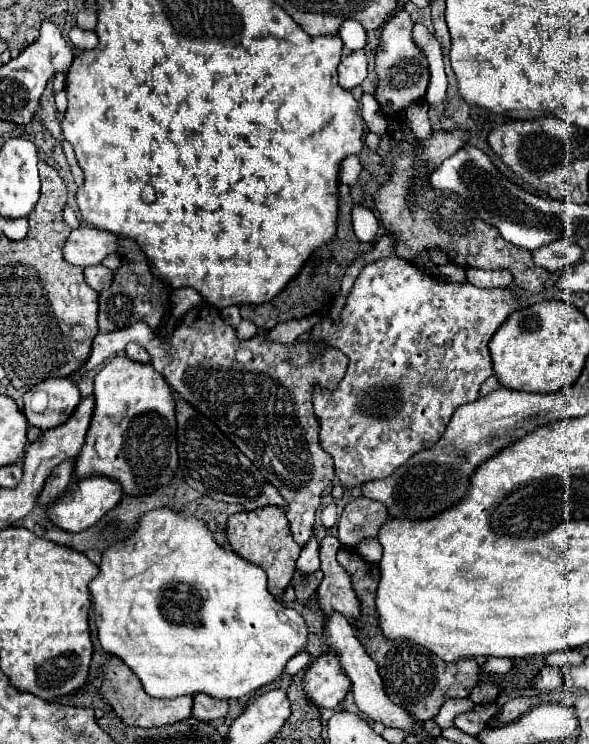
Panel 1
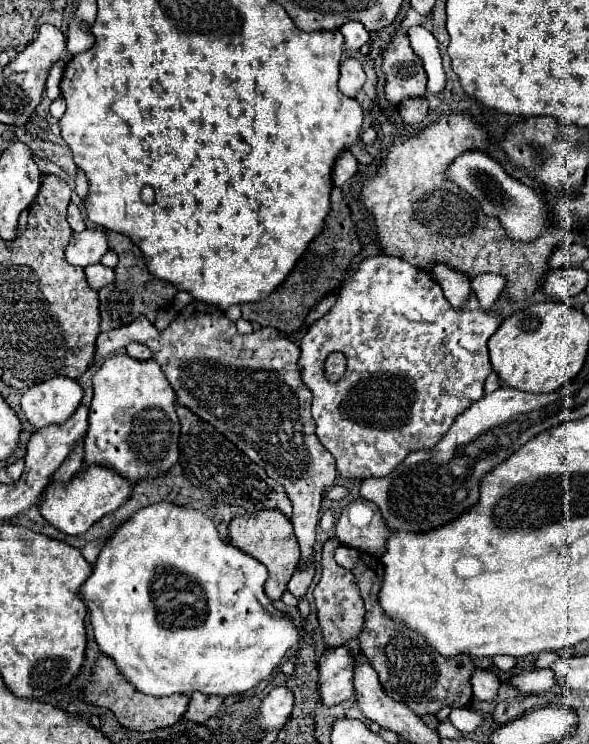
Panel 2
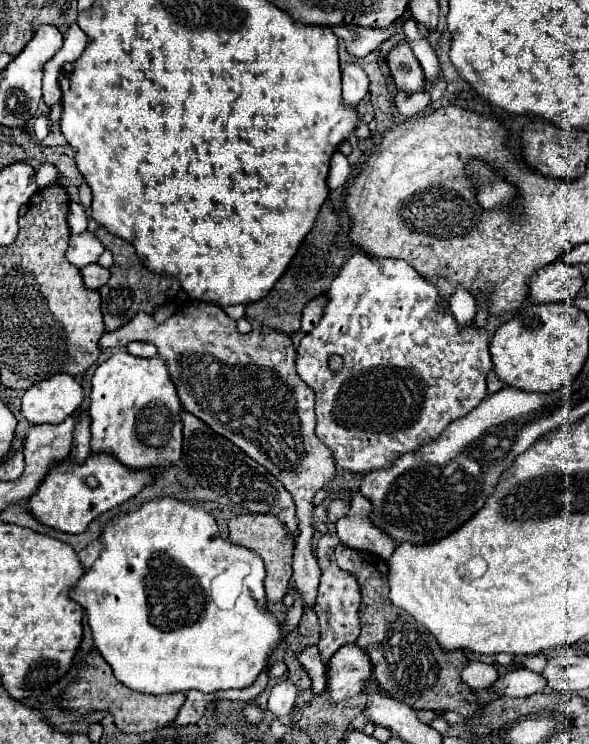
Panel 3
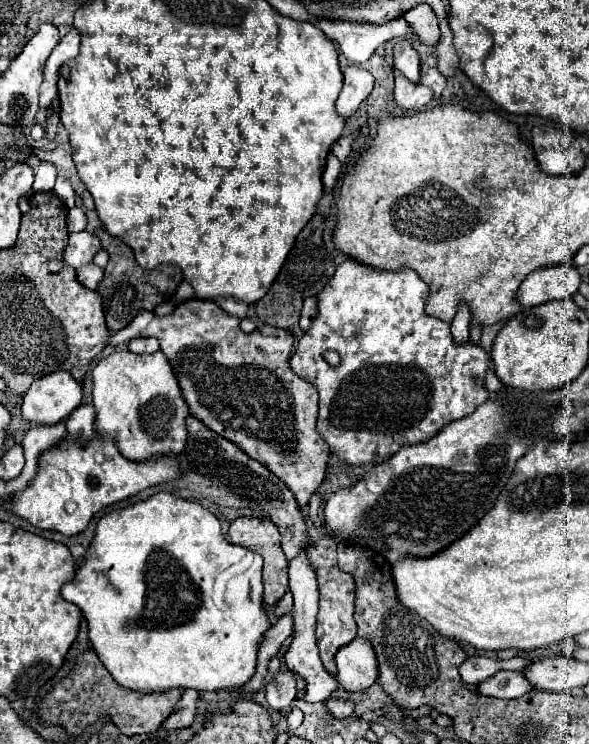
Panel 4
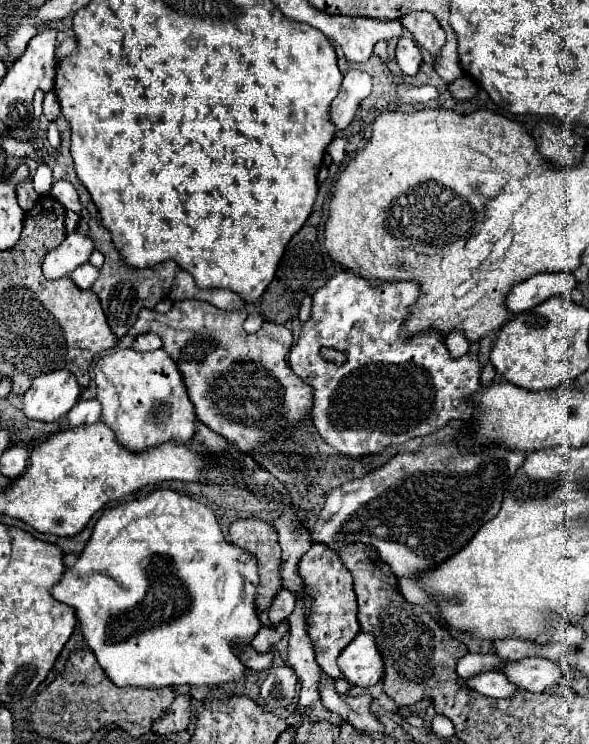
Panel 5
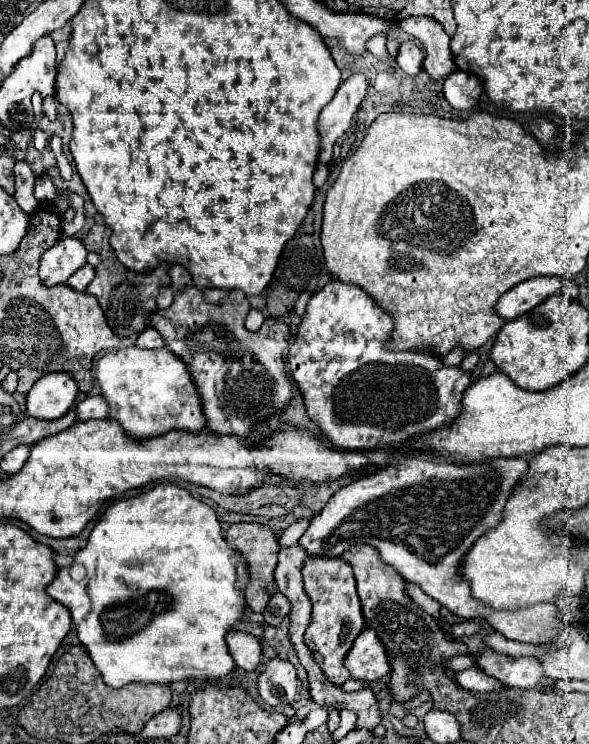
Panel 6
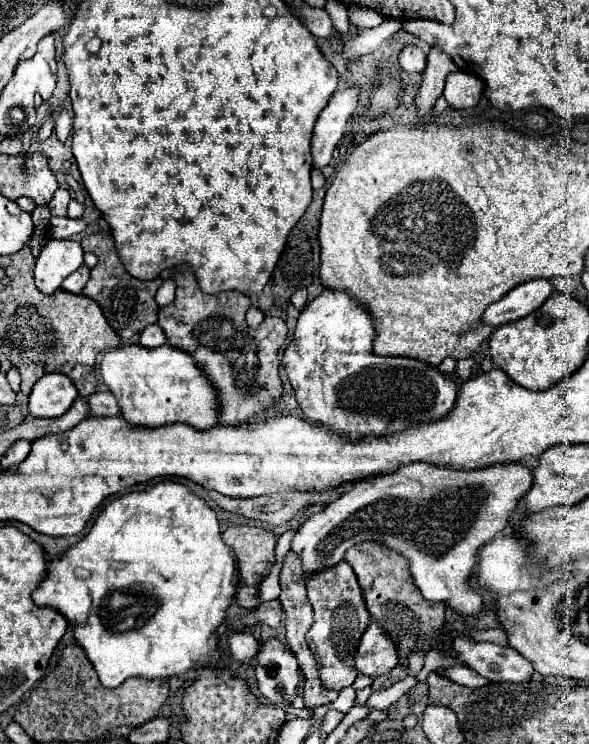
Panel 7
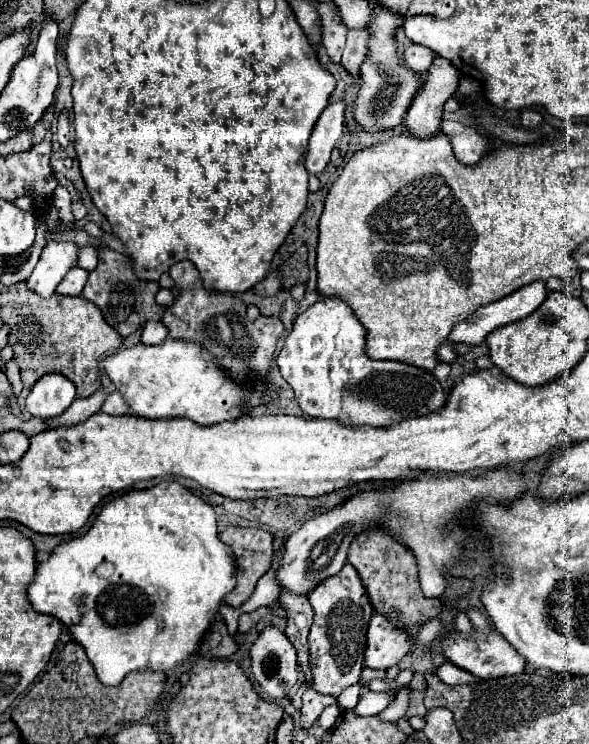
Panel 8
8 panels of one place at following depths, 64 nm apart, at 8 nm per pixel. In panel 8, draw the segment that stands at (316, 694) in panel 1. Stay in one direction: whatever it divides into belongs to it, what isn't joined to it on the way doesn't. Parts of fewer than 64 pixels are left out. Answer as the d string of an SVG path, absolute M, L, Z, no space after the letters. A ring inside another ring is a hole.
M374 614L368 628L368 648L366 648L366 662L368 668L382 668L388 670L390 666L398 664L408 652L412 650L412 636L398 628L392 620L382 614Z

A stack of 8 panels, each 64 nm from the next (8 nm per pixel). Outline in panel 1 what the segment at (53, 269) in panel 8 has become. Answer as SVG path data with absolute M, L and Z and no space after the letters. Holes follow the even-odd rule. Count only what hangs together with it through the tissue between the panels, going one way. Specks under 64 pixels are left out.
M82 226L72 230L64 246L64 260L74 266L94 266L100 264L108 254L116 252L116 236L106 230L96 230L92 226Z

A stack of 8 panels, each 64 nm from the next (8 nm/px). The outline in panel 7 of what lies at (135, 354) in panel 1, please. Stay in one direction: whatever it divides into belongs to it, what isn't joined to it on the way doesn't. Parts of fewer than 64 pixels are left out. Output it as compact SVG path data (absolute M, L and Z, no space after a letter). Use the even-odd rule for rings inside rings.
M150 324L148 328L144 328L144 332L140 334L140 344L142 346L148 346L148 348L154 348L154 346L160 346L166 342L166 336L162 332L162 328L158 324Z

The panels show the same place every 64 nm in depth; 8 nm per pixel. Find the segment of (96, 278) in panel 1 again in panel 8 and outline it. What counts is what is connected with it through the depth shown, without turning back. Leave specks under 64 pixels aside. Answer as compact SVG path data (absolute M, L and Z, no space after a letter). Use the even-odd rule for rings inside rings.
M72 268L58 284L56 292L62 296L80 296L86 280L88 280L88 272L84 272L82 268Z

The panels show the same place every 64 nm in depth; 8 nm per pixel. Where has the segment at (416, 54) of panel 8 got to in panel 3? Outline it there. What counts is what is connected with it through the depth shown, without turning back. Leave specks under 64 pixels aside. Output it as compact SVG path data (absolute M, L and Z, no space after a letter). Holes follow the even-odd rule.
M398 42L388 54L388 66L390 66L396 88L408 94L424 90L424 72L420 62L412 54L410 44Z

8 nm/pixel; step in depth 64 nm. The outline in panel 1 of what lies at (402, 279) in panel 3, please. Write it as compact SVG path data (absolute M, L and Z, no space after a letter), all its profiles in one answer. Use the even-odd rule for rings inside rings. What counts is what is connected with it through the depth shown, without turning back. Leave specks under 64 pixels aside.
M388 256L388 258L382 258L382 260L376 260L366 265L360 276L356 278L350 294L346 296L346 304L340 312L340 318L334 322L330 316L328 318L322 318L316 326L312 326L310 330L310 342L314 344L310 348L310 356L316 358L321 351L317 344L320 346L326 346L326 348L338 348L348 356L350 364L348 364L348 370L346 370L346 376L342 378L342 382L338 384L336 390L324 390L324 388L314 388L314 416L320 424L320 444L322 448L332 454L334 458L334 468L336 468L336 476L340 478L340 482L344 486L360 486L364 482L370 482L370 480L380 480L380 478L388 478L398 466L402 466L412 454L424 450L424 448L432 448L440 436L444 434L454 410L462 404L468 404L468 402L474 402L478 398L478 392L480 392L480 386L486 378L490 378L494 374L492 370L492 360L490 360L490 352L488 352L488 340L492 338L492 334L502 326L502 322L508 318L508 314L512 314L514 310L518 308L518 300L514 300L512 292L510 290L504 290L504 288L496 288L496 290L482 290L482 288L476 288L468 282L464 282L462 286L458 284L452 284L452 282L446 282L446 280L440 280L440 278L434 278L430 276L428 272L412 266L410 262L398 258L398 256Z

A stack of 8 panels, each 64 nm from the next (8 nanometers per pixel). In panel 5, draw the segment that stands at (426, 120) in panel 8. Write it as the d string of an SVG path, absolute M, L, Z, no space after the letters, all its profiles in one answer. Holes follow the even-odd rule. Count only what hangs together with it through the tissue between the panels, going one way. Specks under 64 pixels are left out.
M412 12L400 18L400 22L414 36L414 40L432 54L432 68L434 68L438 62L440 50L446 42L446 34L438 24L438 20L428 12Z

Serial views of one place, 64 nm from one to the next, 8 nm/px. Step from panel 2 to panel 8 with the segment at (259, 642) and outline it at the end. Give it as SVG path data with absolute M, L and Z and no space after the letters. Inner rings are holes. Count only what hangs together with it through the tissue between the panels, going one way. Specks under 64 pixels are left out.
M160 482L152 488L146 490L130 490L124 496L108 502L102 512L96 516L94 524L90 526L90 530L84 536L76 536L68 542L58 544L52 554L46 560L40 560L36 564L36 576L34 580L28 584L26 594L28 594L28 602L32 604L32 608L40 614L48 614L58 618L64 626L68 626L68 630L72 632L74 640L78 644L82 644L86 648L86 656L92 662L100 682L104 686L118 686L124 676L132 670L172 670L176 666L180 666L188 656L192 656L198 648L200 642L204 638L204 634L208 632L210 624L214 622L214 616L218 614L218 604L222 602L222 598L232 592L236 586L236 574L234 574L234 560L230 554L230 548L220 542L218 538L218 530L216 530L216 514L214 510L196 494L192 494L190 490L186 490L182 484L178 482Z

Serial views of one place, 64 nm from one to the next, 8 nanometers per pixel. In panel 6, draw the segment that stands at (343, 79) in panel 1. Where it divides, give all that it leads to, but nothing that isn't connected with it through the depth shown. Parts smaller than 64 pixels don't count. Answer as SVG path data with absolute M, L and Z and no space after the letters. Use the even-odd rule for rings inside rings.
M352 74L348 80L344 80L334 94L332 102L324 106L318 120L318 134L320 134L320 156L318 162L330 164L332 160L332 148L336 140L348 130L352 116L356 114L360 102L364 100L368 90L368 82L364 74Z

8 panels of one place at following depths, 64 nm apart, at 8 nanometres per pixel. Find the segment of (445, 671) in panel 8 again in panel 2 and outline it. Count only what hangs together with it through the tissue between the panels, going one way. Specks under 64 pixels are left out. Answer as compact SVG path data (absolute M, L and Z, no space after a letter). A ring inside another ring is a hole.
M544 668L544 670L530 670L530 672L520 672L516 676L512 676L508 680L508 684L522 692L522 694L540 694L540 692L546 692L550 690L556 680L552 676L552 670Z

